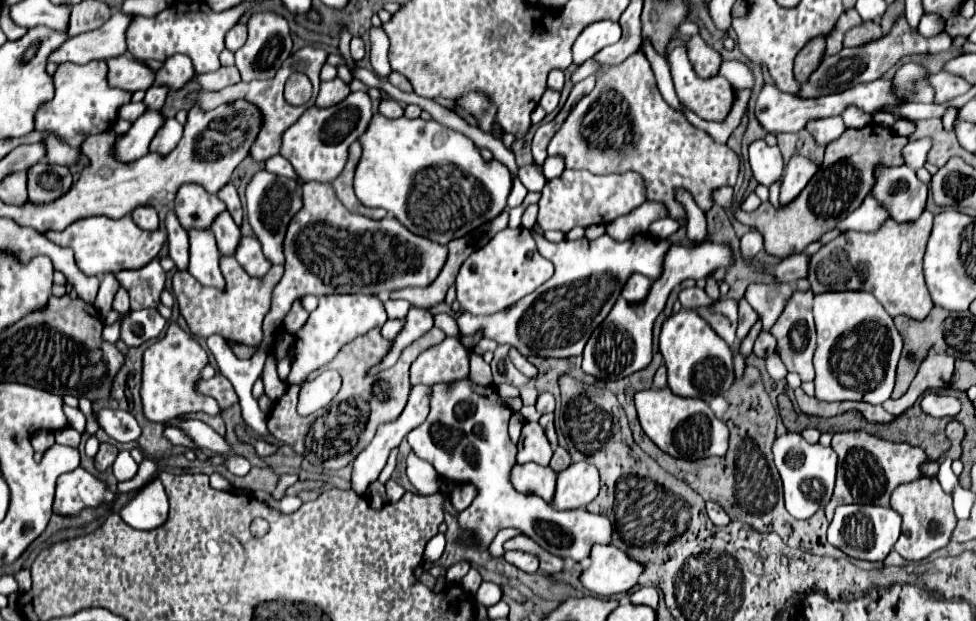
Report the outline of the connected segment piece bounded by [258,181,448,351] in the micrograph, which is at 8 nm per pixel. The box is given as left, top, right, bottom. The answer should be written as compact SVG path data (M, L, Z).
M308 181L302 185L304 205L292 219L284 237L286 271L272 295L272 309L264 319L264 343L258 347L268 351L274 333L288 315L292 303L304 295L330 293L362 293L380 295L402 287L426 287L436 279L448 249L426 237L414 235L392 215L374 221L350 213L334 195L330 185Z

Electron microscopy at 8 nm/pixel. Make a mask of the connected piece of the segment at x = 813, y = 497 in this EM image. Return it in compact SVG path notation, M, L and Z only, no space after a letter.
M786 433L778 437L772 449L774 463L784 483L784 501L788 513L796 519L810 519L820 507L826 507L832 497L838 469L836 451L832 451L832 447L822 447L820 443L810 445L806 439L802 439L800 433Z

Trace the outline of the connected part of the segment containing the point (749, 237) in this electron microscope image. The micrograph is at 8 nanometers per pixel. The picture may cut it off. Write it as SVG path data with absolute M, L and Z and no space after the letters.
M756 229L750 231L750 233L746 233L746 235L742 237L740 251L742 251L742 257L744 257L746 261L748 261L750 257L758 255L762 249L764 249L764 239L762 239L762 235L760 235Z

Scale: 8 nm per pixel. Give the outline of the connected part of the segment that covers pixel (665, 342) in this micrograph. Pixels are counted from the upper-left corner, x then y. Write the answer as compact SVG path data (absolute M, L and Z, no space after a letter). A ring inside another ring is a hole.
M682 309L670 315L660 333L660 353L668 367L668 387L680 397L698 397L712 401L714 395L726 393L734 383L734 353L732 349L698 317L696 311Z

